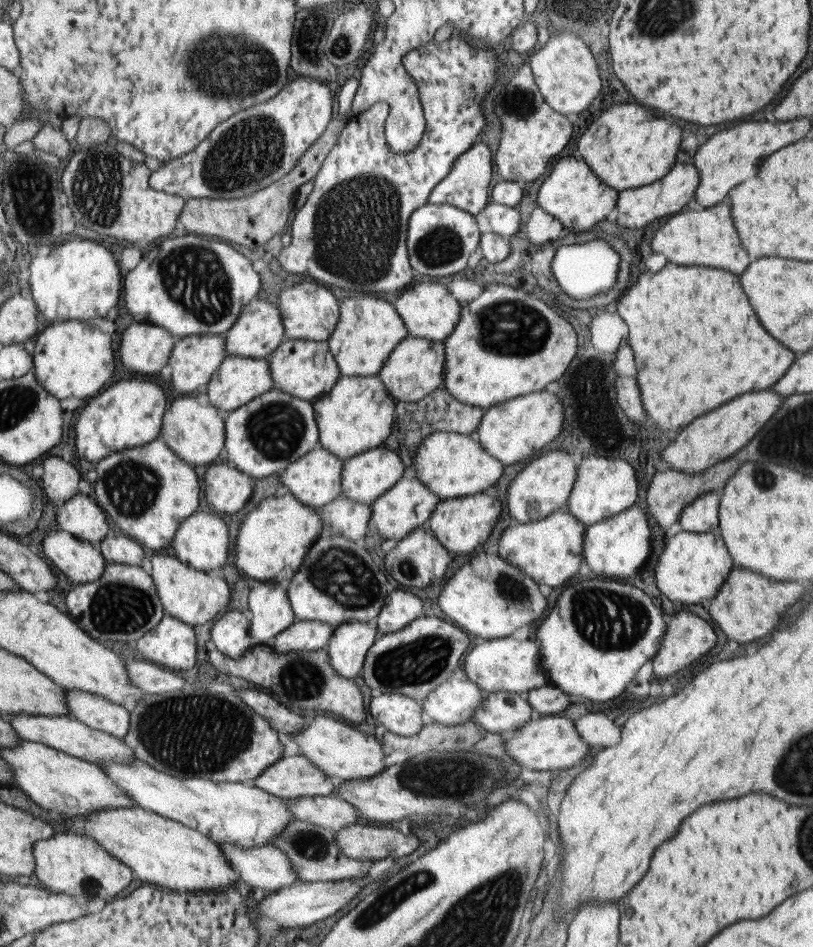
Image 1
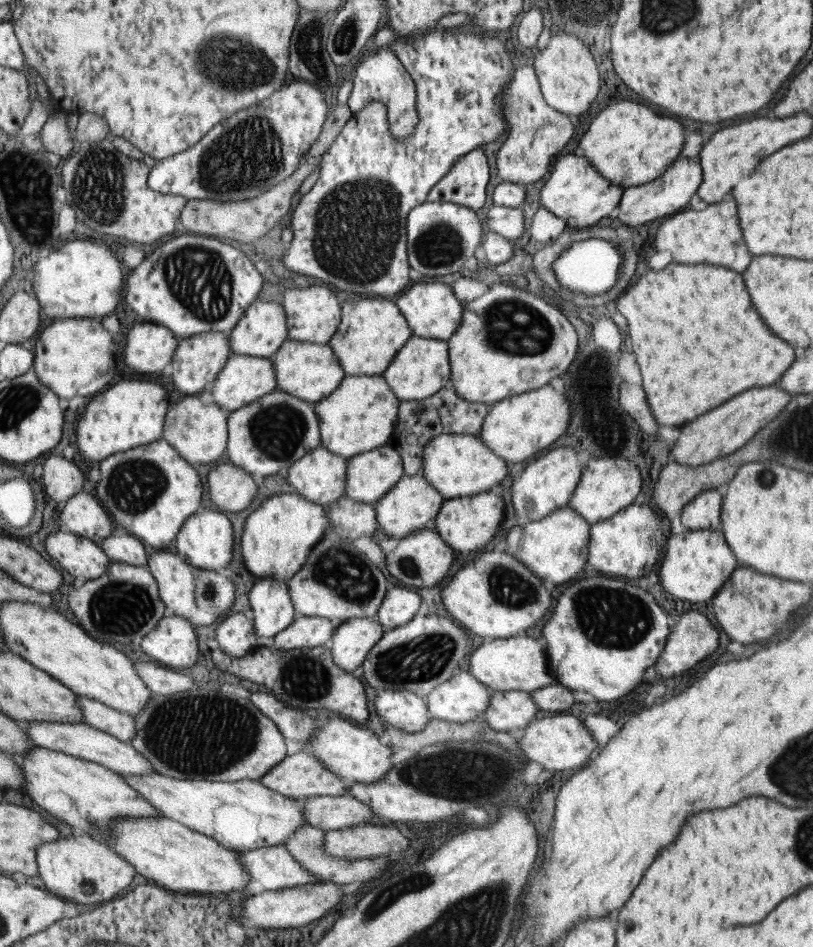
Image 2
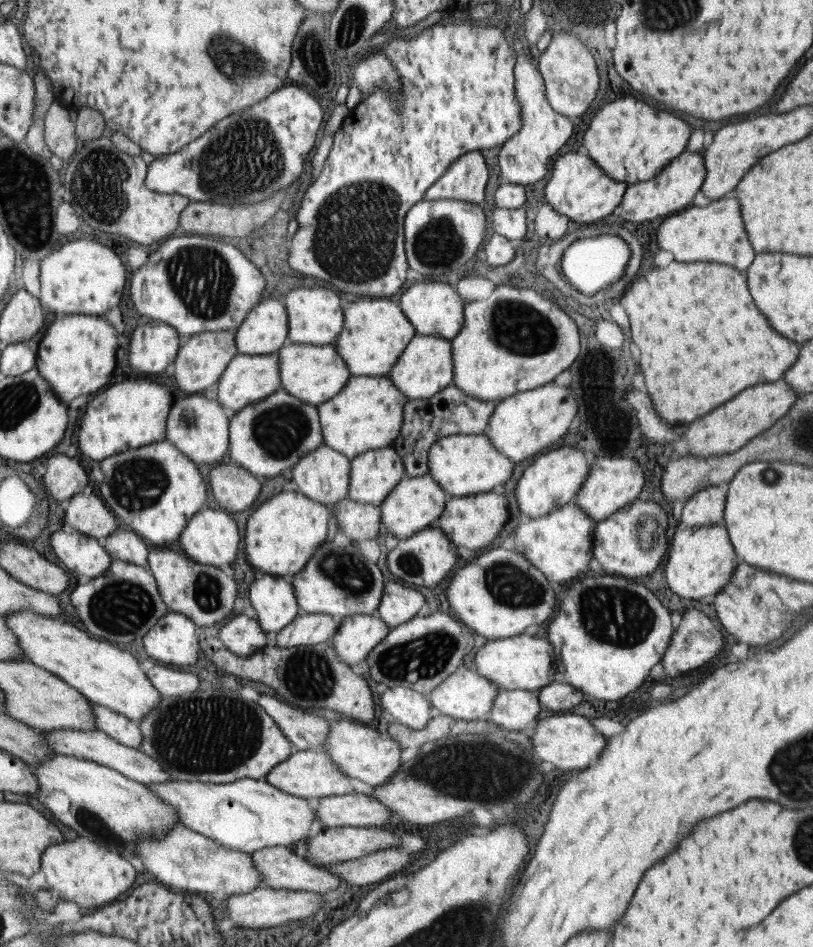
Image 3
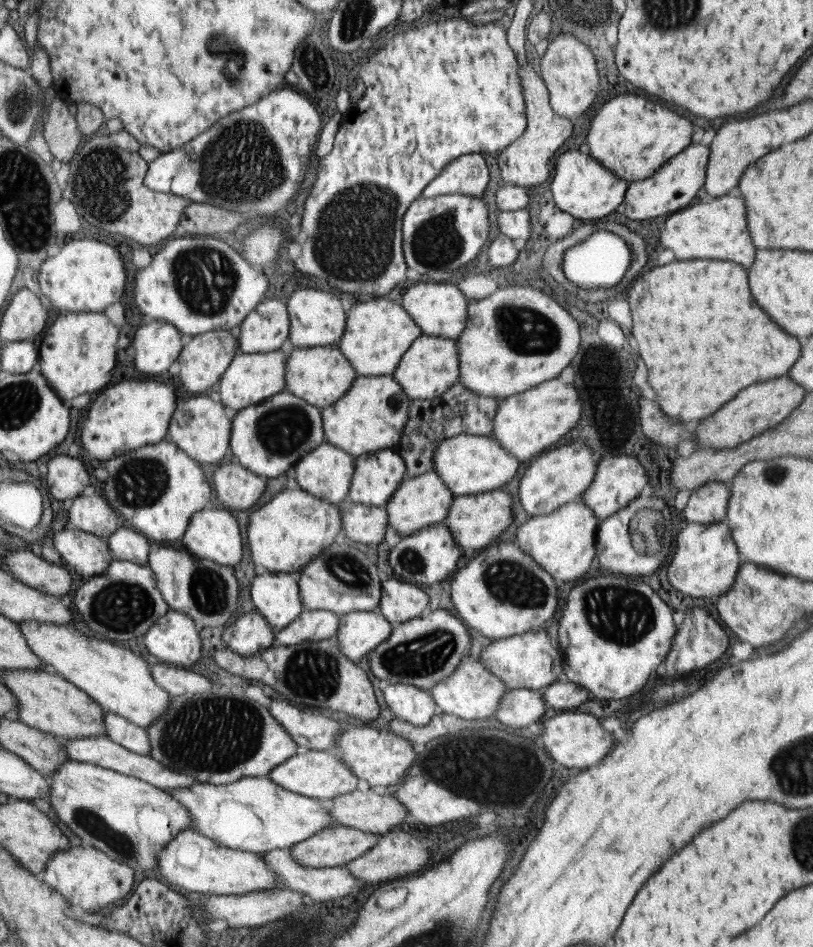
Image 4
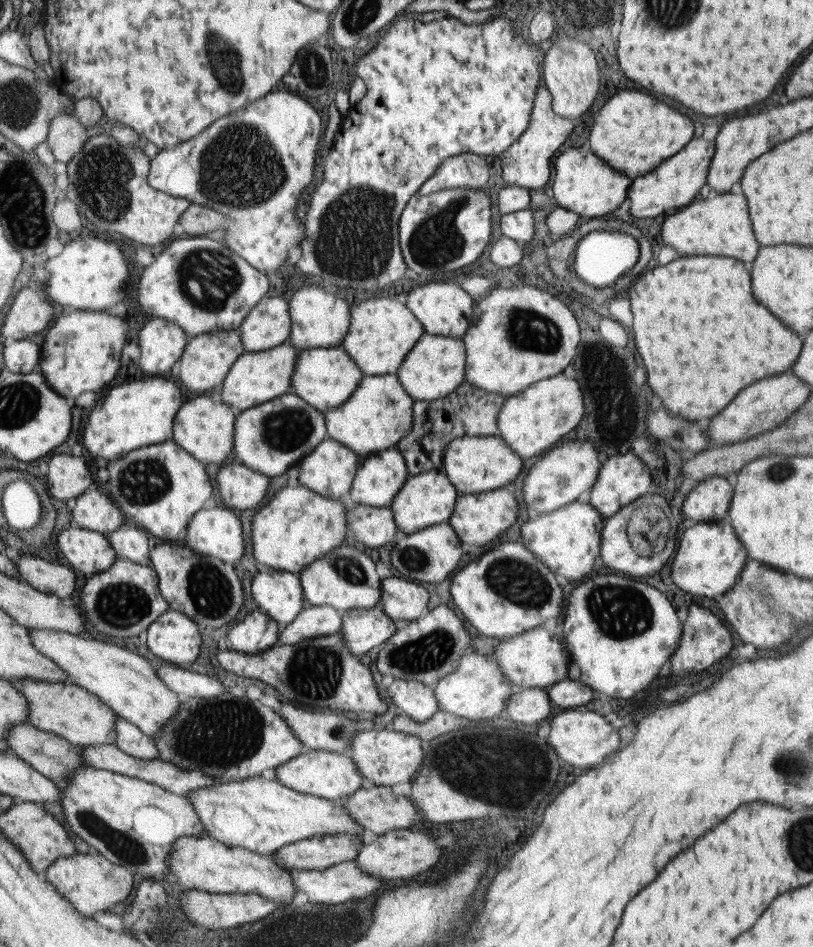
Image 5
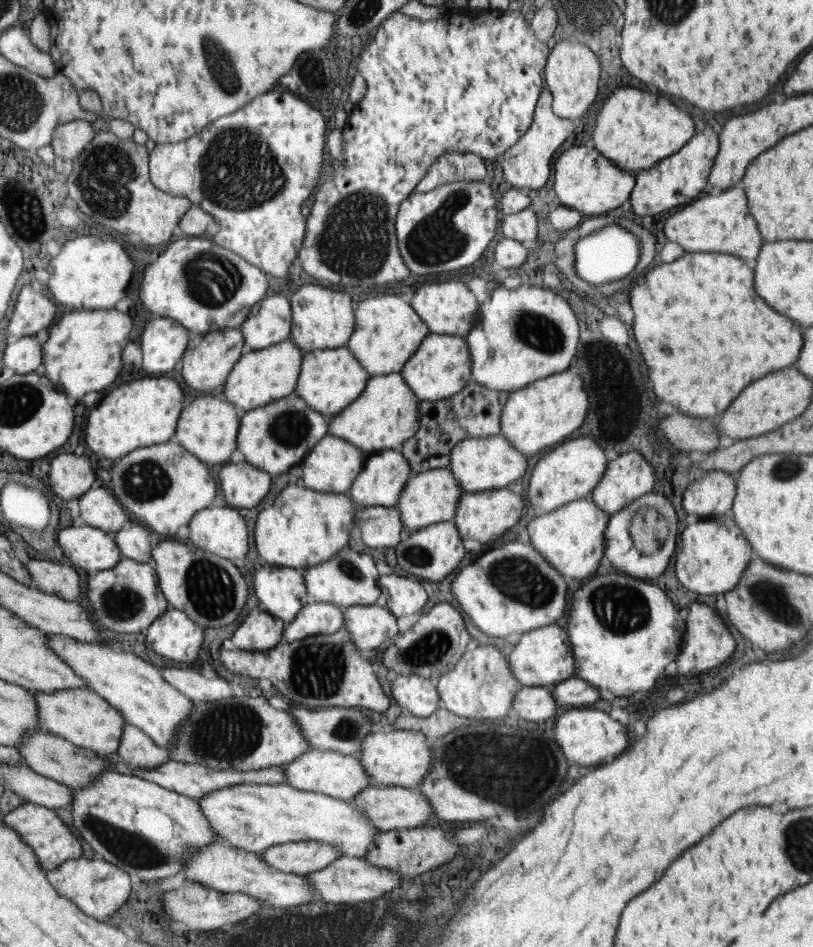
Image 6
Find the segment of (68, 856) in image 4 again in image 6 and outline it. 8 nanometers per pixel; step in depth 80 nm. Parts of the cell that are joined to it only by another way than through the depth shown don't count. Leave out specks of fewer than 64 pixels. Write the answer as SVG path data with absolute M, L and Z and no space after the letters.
M95 857L93 859L77 858L64 861L49 873L49 881L61 895L73 900L87 915L99 921L108 921L106 916L112 916L130 896L130 878L128 873L114 863Z

